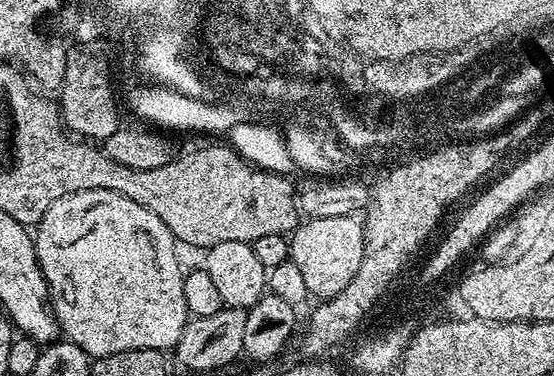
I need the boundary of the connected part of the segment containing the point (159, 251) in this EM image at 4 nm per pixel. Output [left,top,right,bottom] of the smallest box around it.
[34,189,190,359]

